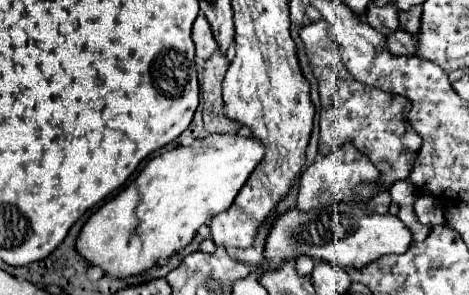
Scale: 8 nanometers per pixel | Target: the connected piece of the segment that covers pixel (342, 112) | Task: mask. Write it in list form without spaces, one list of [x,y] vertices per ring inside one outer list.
[[[324,19],[314,21],[300,29],[300,39],[304,41],[304,53],[312,67],[312,75],[318,81],[322,115],[320,115],[320,143],[318,153],[330,155],[338,151],[342,145],[352,143],[360,153],[366,153],[376,169],[380,171],[380,187],[392,187],[396,181],[408,179],[414,167],[414,155],[404,151],[404,135],[408,131],[408,107],[410,103],[394,93],[380,91],[376,87],[368,87],[352,75],[348,75],[336,45],[330,37],[328,23]]]

